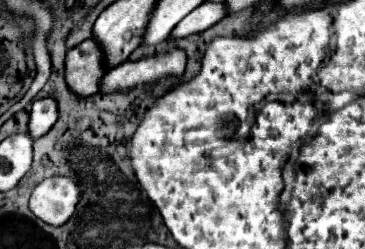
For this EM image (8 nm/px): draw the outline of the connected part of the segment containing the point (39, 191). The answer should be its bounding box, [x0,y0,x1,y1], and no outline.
[30,176,80,226]

